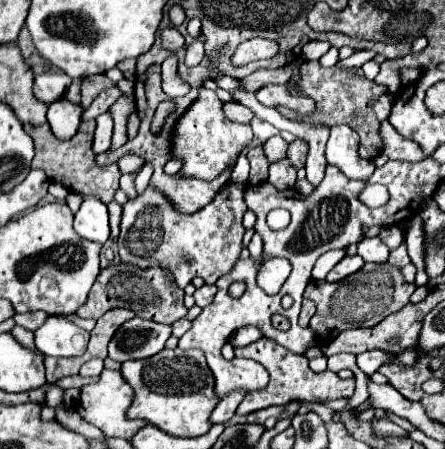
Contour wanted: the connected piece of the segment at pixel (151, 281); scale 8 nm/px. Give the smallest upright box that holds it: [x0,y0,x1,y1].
[78,264,186,324]

